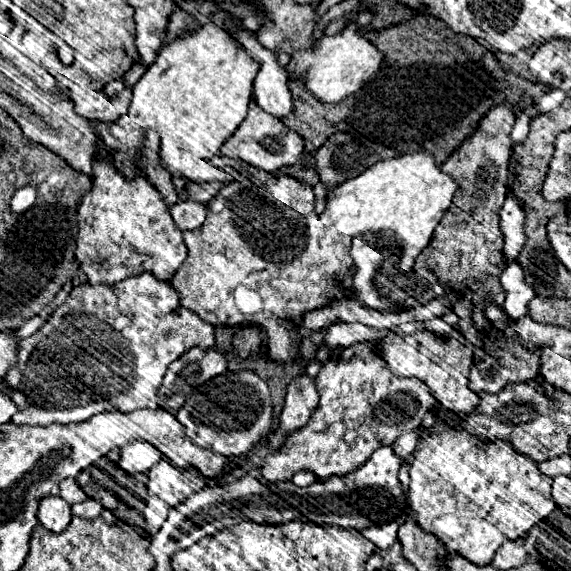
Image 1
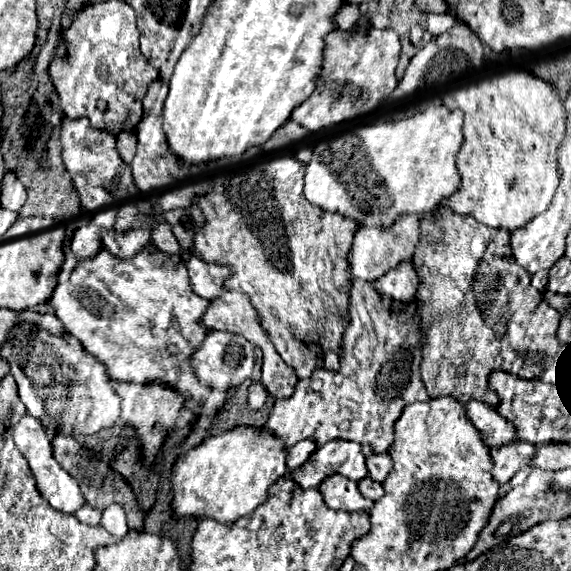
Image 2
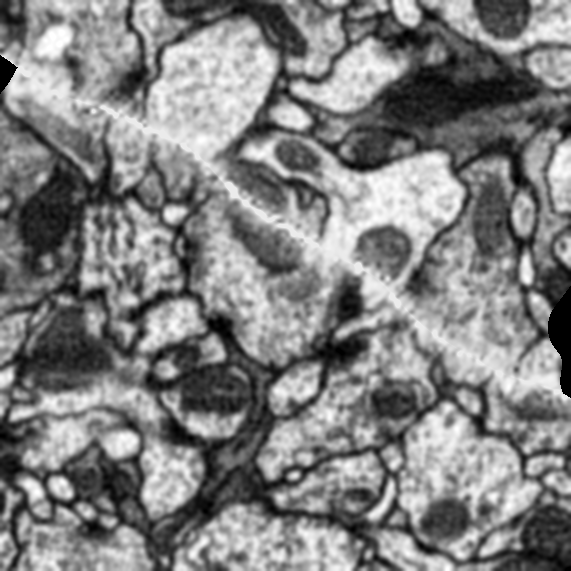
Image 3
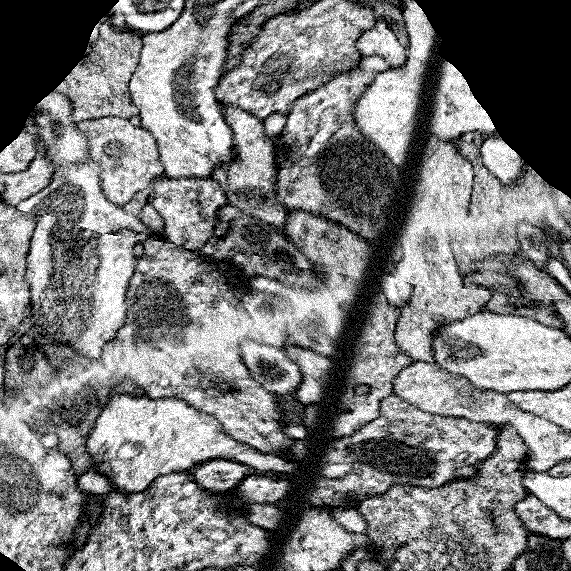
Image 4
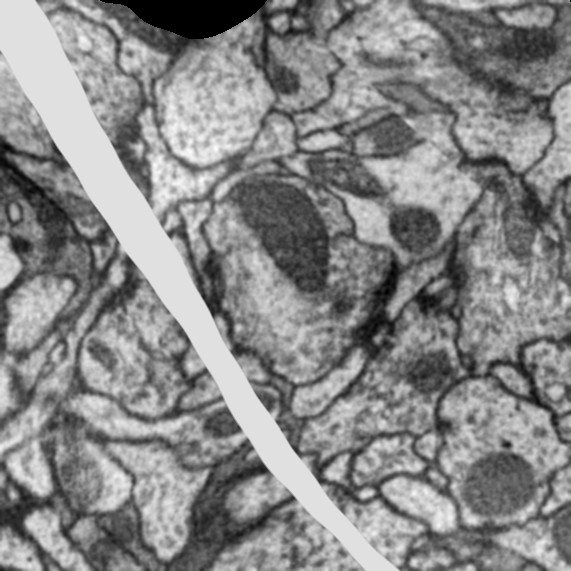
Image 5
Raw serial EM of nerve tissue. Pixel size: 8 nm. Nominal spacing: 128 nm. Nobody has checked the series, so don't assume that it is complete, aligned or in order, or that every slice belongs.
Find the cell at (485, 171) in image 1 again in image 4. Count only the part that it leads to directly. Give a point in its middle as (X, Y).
(454, 536)

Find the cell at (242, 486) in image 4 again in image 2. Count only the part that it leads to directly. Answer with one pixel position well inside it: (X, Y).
(341, 494)

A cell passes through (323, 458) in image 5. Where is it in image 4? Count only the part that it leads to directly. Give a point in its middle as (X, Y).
(407, 447)

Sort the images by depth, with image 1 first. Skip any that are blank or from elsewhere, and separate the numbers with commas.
1, 3, 5, 2, 4

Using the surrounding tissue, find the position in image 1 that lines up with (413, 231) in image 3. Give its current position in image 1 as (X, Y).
(404, 225)

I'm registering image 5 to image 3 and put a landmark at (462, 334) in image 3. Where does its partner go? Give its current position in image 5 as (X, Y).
(497, 306)

